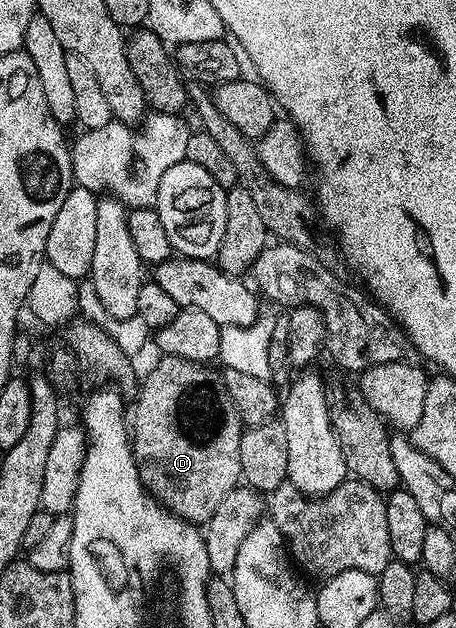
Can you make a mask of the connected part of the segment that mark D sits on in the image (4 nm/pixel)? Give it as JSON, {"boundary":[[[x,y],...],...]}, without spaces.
{"boundary":[[[166,355],[157,358],[157,363],[153,365],[152,372],[144,379],[144,384],[140,387],[140,396],[136,399],[136,420],[130,423],[130,442],[132,444],[132,456],[136,458],[136,476],[144,486],[144,490],[156,500],[160,506],[172,511],[179,519],[184,519],[188,523],[203,525],[208,522],[210,517],[214,517],[214,509],[222,505],[226,498],[226,493],[230,493],[241,482],[240,474],[240,446],[242,437],[246,430],[246,424],[240,417],[240,411],[234,405],[234,401],[226,393],[224,380],[219,374],[216,375],[208,365],[191,363],[185,359],[179,359],[173,355]]]}

